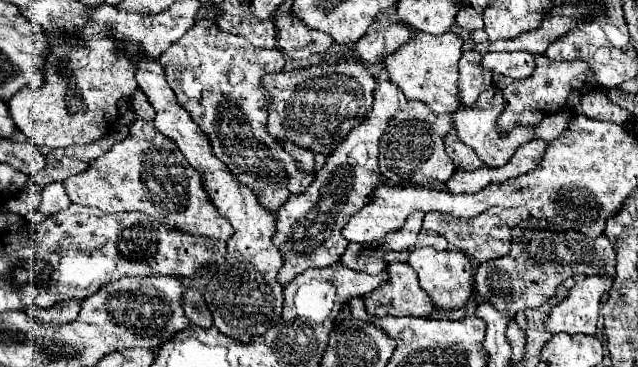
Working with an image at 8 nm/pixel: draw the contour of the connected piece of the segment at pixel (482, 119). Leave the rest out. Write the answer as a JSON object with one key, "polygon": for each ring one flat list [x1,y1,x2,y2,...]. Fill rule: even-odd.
{"polygon":[[491,86,490,89,483,91,478,97,478,101,474,103,474,107,466,109,466,111,458,111,454,115,454,123,458,129,458,137,462,139,462,143,466,143,468,147,472,147,476,151,476,155,488,165,488,167,502,167,510,161,510,157,514,155,514,151,530,141,534,137,534,129,536,127,514,127,514,131,506,131,506,135,502,135,496,127,498,127,498,115,502,115,503,100,502,92,497,87]]}

